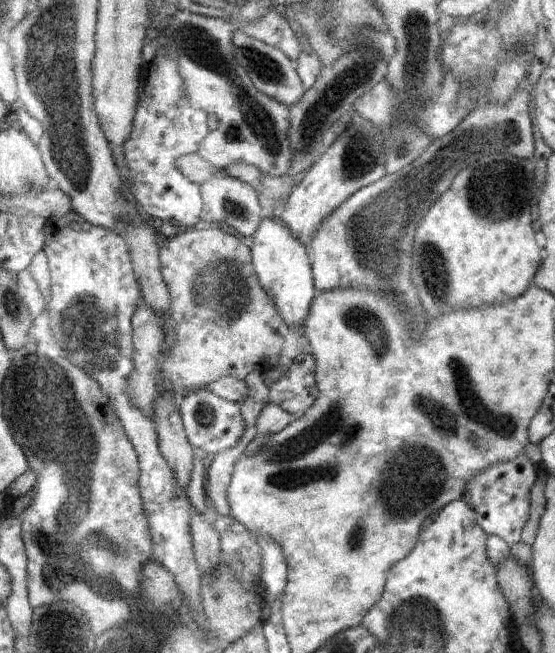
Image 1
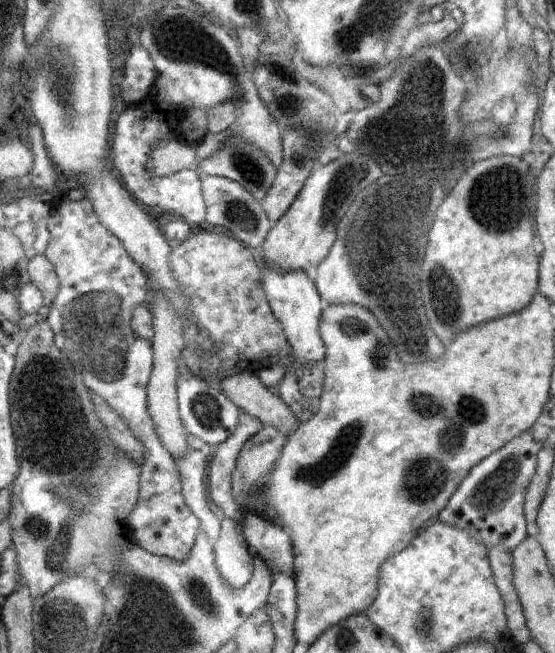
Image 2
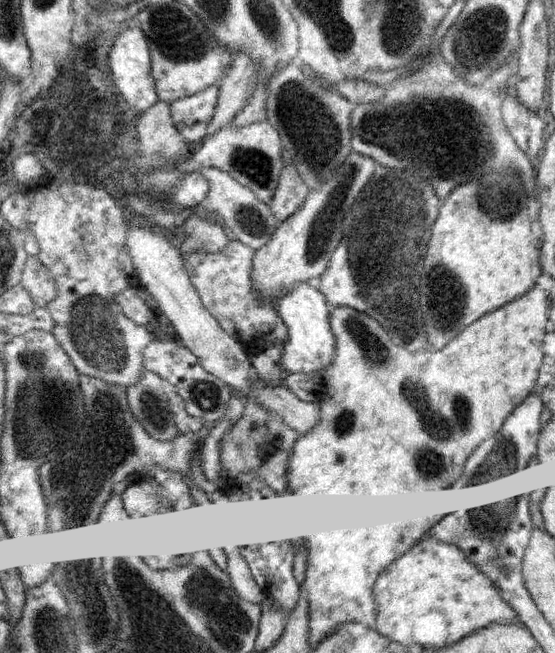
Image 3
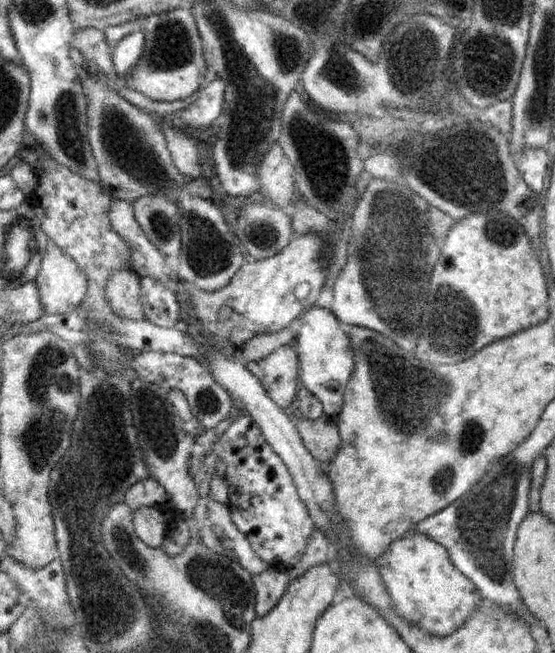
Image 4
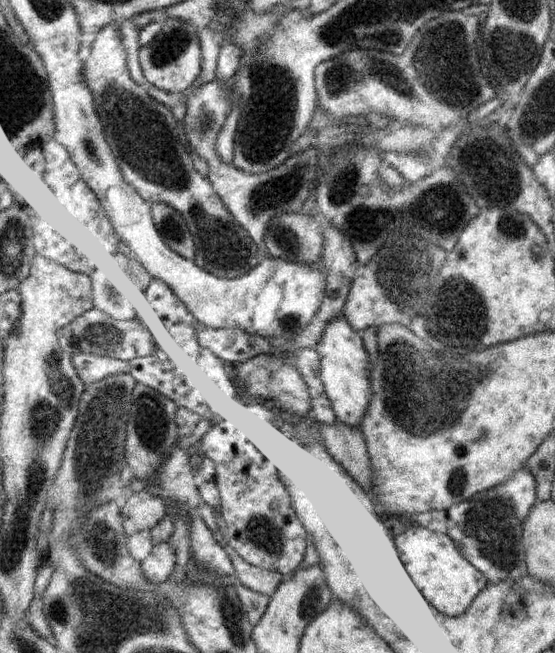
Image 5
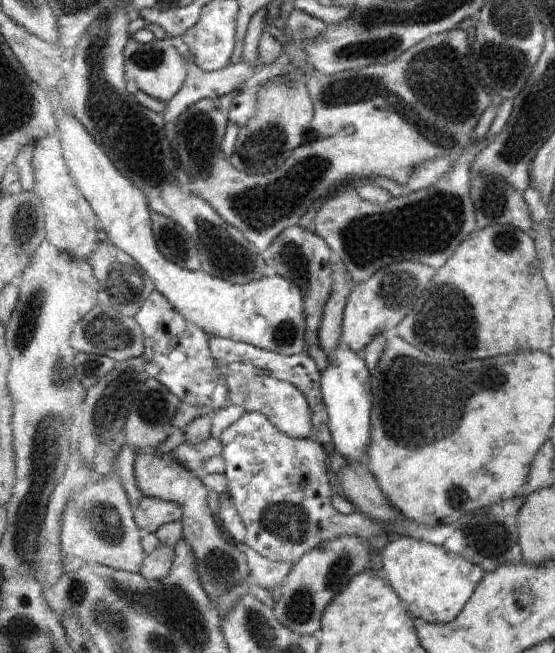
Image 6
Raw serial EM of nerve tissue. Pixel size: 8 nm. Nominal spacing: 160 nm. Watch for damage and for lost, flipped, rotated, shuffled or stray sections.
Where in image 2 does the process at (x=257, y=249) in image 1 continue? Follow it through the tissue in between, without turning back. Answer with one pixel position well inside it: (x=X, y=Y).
(x=297, y=305)

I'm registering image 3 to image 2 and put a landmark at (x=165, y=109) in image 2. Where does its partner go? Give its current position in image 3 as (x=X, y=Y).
(x=164, y=104)

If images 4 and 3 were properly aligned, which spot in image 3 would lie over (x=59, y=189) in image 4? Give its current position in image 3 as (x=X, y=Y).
(x=47, y=190)

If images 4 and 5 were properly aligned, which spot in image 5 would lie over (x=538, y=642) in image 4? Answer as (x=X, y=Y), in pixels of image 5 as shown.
(x=546, y=638)

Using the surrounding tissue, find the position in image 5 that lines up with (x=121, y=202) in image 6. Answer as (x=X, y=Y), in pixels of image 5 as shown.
(x=128, y=196)

